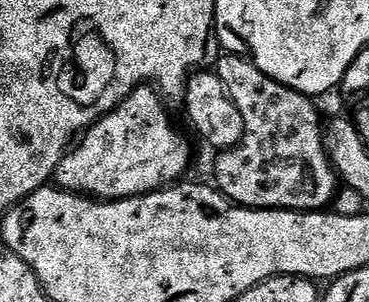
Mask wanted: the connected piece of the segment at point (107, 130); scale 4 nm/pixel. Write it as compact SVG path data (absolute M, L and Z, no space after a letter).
M154 88L135 89L114 111L105 114L82 134L78 144L64 156L57 167L54 184L64 193L77 193L101 201L124 201L126 197L157 193L160 189L182 182L191 165L191 145L175 130L163 104L164 98Z

